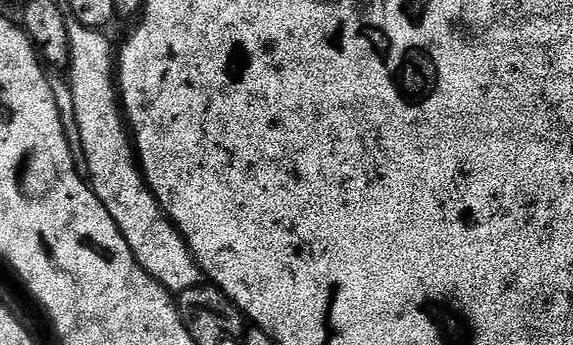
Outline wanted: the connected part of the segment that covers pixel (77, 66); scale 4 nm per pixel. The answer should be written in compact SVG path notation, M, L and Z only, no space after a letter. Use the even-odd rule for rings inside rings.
M77 23L71 24L68 31L70 105L74 108L74 125L78 128L76 145L91 189L100 203L108 207L108 215L116 219L116 227L120 227L120 235L124 235L128 247L132 247L136 263L140 263L140 267L144 267L144 271L148 271L148 275L152 275L152 279L156 279L170 294L179 295L203 284L204 274L194 262L188 243L146 185L132 134L122 112L116 84L116 49L110 46L106 35L103 30Z

